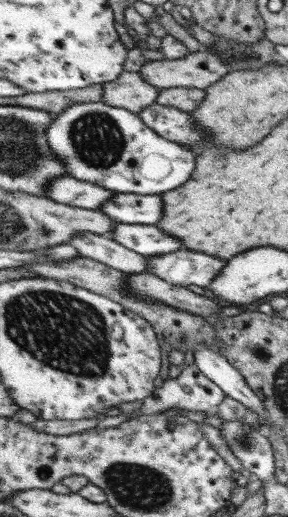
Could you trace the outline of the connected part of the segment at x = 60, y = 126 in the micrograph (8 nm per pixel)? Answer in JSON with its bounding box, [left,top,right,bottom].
[45,101,198,195]

